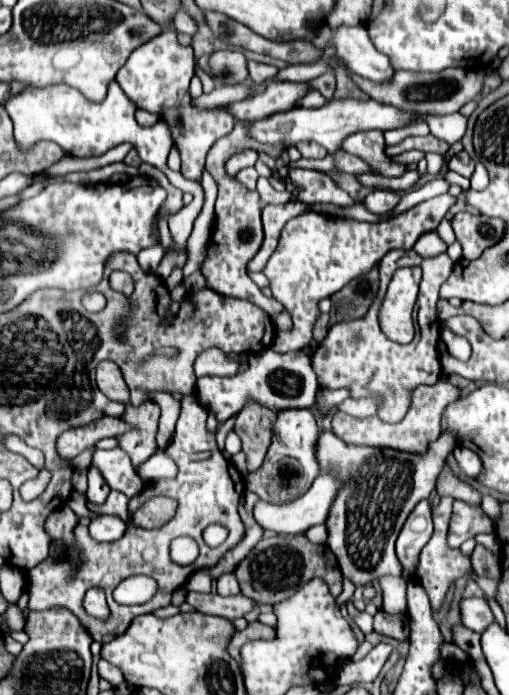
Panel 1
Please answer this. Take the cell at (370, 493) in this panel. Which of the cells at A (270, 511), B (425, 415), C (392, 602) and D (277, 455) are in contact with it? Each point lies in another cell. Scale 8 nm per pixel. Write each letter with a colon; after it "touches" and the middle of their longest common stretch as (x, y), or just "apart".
A: touches (336, 492)
B: touches (386, 447)
C: touches (390, 575)
D: touches (316, 460)

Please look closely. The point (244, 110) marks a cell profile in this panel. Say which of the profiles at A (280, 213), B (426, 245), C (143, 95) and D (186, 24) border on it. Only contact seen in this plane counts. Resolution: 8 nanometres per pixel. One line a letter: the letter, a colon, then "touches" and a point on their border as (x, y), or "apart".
A: apart
B: apart
C: touches (229, 113)
D: apart

